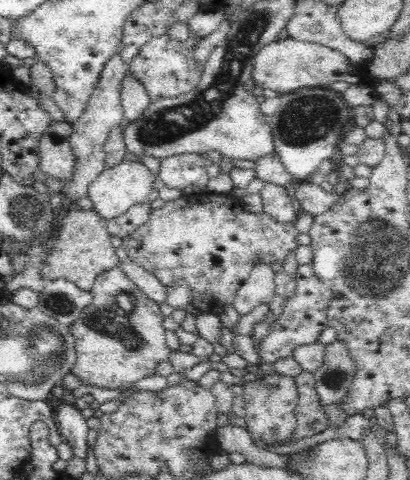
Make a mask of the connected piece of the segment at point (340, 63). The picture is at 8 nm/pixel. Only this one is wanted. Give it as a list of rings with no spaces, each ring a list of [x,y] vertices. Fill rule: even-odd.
[[[285,38],[273,41],[269,46],[261,49],[260,54],[255,59],[255,66],[252,72],[252,80],[256,88],[274,90],[279,94],[295,92],[302,88],[328,88],[330,84],[350,79],[350,67],[354,64],[343,54],[325,45],[296,41]]]

